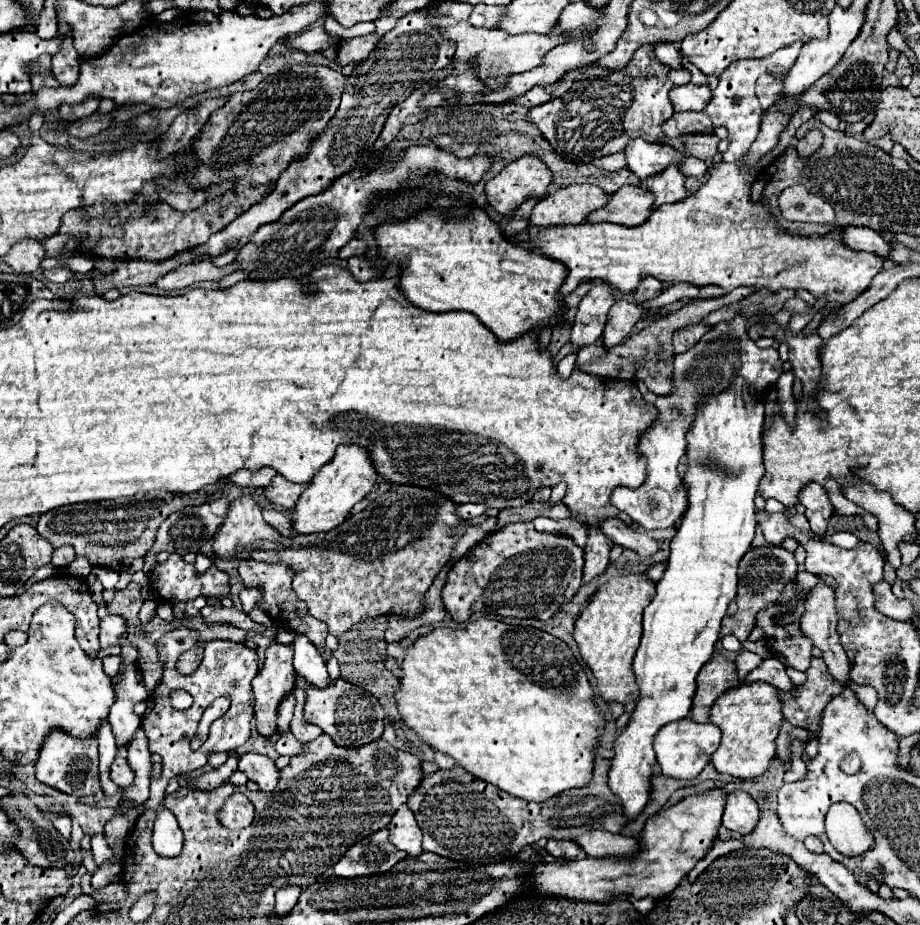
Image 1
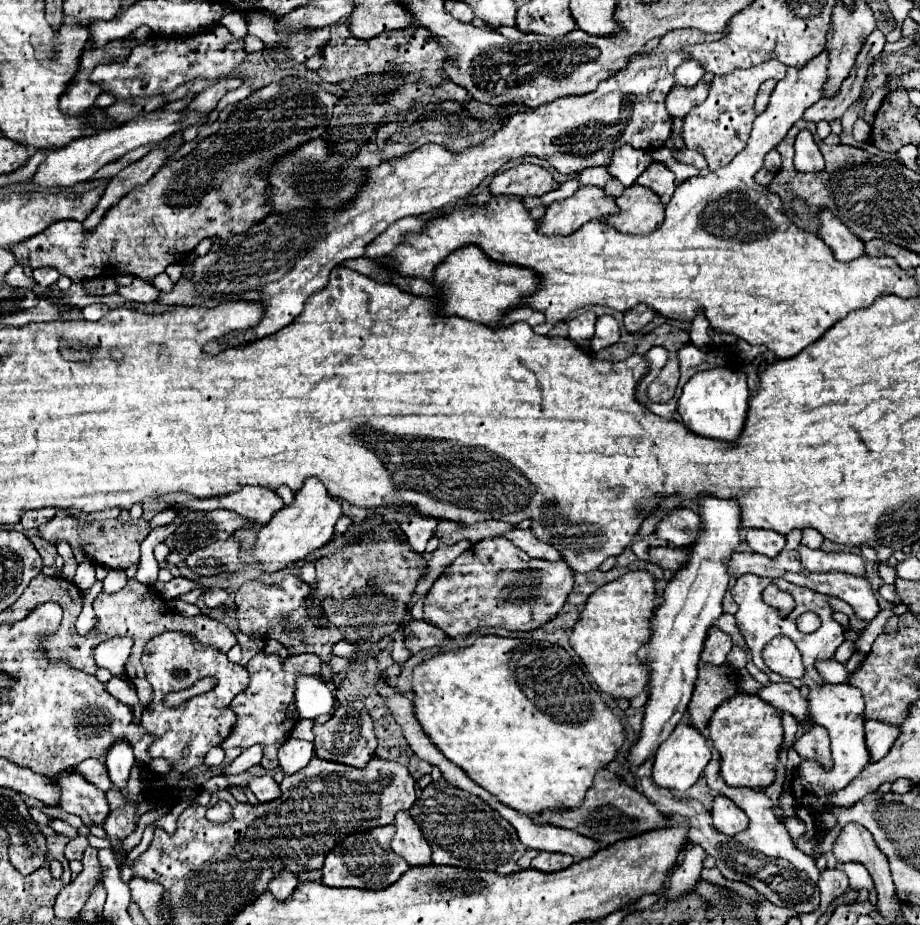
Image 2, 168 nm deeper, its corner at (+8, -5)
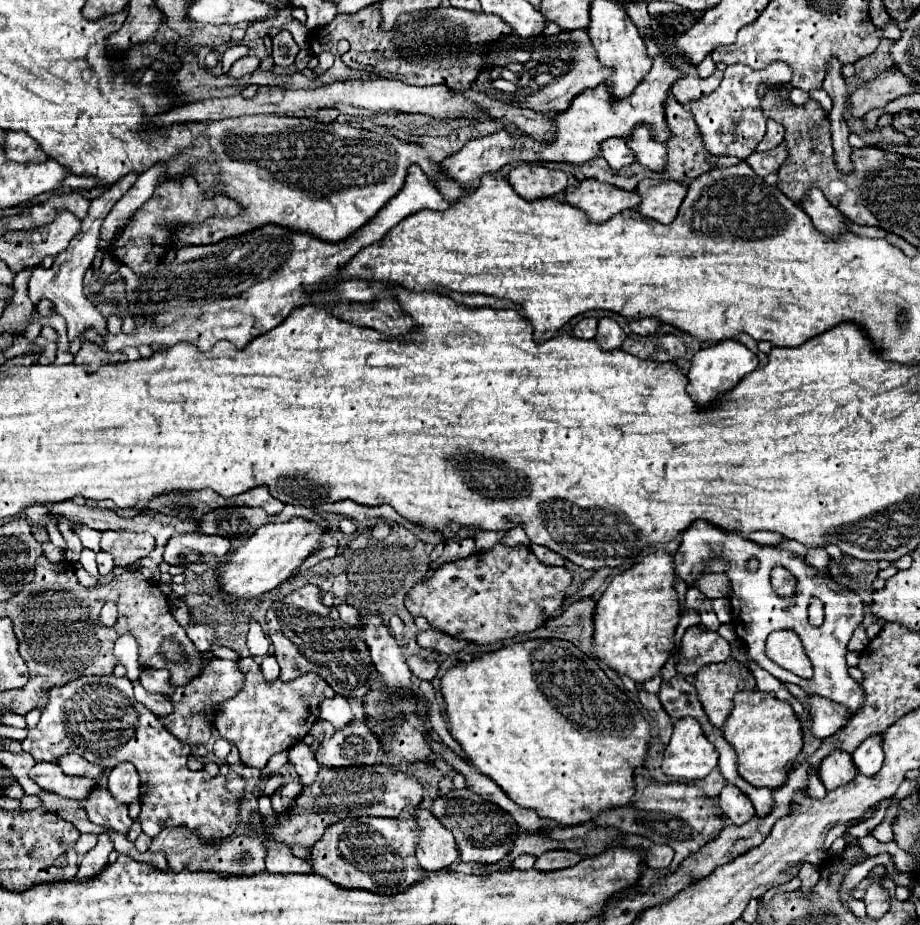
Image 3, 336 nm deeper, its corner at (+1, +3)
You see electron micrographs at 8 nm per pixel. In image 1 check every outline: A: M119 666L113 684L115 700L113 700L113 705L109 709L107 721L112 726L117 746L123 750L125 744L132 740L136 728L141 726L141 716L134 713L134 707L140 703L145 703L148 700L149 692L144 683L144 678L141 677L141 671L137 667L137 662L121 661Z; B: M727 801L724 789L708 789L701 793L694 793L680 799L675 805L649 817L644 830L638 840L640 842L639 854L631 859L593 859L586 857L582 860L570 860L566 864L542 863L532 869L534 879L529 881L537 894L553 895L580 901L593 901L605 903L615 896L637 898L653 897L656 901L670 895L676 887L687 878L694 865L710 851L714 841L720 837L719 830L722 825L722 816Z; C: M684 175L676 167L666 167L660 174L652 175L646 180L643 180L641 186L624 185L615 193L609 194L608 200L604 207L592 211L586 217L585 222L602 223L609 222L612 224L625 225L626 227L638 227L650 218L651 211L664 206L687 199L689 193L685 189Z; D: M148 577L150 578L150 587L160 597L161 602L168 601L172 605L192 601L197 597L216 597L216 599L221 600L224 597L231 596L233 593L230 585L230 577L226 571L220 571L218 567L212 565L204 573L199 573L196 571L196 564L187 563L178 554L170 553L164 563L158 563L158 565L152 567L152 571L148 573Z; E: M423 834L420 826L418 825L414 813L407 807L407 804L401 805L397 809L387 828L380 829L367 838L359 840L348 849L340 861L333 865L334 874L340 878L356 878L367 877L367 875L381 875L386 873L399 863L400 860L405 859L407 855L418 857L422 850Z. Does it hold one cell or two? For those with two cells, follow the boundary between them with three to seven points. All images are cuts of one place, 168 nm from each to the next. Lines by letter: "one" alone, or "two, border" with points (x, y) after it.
A: one
B: one
C: two, border (642, 184), (652, 196), (653, 208)
D: one
E: two, border (387, 828), (388, 839), (407, 854)

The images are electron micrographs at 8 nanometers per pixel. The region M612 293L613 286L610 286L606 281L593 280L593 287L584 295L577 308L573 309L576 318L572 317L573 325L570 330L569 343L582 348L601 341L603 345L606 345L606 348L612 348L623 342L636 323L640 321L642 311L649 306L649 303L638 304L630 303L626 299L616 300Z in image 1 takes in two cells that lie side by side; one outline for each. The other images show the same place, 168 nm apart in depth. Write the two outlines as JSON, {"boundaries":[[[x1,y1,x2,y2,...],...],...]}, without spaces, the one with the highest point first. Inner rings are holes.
{"boundaries":[[[593,280,593,287,573,309,576,318,572,317,569,343,578,348,600,343,609,309,617,301,612,293,613,286,606,281]],[[626,299,617,300,609,309,607,322,601,336,602,344,606,345,606,348,612,348,623,342,636,323,640,321,642,311,648,306,647,302,638,304,630,303]]]}

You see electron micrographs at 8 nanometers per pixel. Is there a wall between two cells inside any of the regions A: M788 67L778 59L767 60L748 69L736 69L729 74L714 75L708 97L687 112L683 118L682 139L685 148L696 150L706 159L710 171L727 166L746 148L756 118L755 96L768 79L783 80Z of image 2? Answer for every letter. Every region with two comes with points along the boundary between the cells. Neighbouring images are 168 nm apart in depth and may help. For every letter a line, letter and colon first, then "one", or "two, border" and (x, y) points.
A: one

